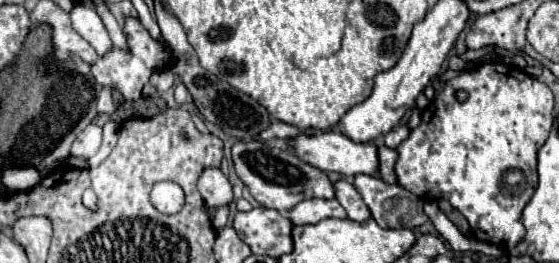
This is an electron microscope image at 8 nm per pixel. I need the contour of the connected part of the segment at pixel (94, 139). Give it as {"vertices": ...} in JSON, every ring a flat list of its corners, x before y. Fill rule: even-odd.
{"vertices":[[88,125,88,127,76,137,76,141,72,143,70,155,72,155,72,157,80,157,80,159,90,159,90,157,100,149,100,143,102,143,102,127]]}

